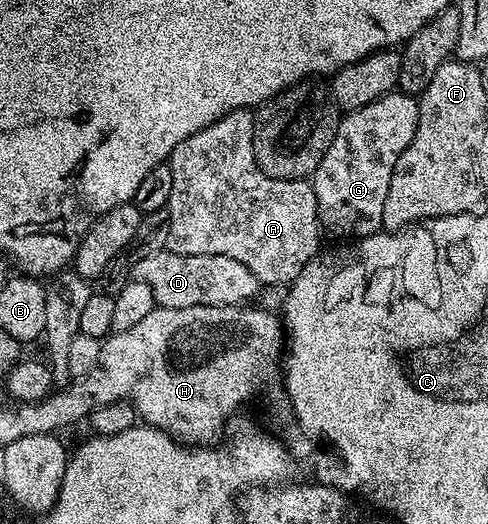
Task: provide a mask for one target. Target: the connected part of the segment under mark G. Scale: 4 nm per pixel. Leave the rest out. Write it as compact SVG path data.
M394 91L377 98L377 102L369 102L369 106L361 106L361 110L346 113L337 126L337 134L325 150L325 158L317 166L315 175L309 182L313 186L313 194L317 198L317 214L319 226L324 233L336 236L339 242L358 242L373 236L383 228L383 211L385 210L385 194L389 194L389 178L393 178L393 166L397 166L397 158L413 142L413 134L419 121L419 102L416 97L405 92Z

